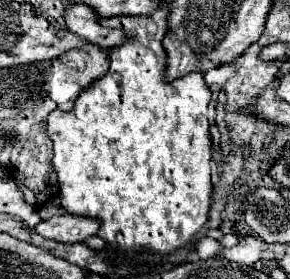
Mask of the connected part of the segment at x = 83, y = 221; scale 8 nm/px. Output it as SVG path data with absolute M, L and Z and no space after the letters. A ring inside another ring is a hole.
M62 214L40 222L34 230L46 240L84 242L96 234L98 222L92 222L92 218L74 218L72 214Z

